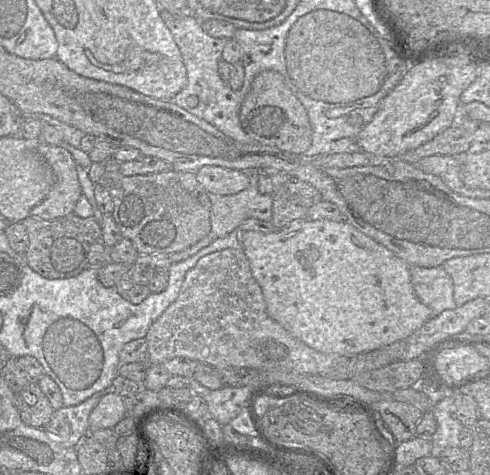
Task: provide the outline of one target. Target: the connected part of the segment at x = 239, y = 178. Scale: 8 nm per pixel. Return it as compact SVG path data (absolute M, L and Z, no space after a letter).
M204 166L196 172L196 178L209 195L237 194L251 183L247 172L220 166Z

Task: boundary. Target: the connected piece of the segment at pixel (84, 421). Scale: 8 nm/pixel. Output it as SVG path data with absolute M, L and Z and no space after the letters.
M96 393L76 406L54 411L48 425L43 428L50 440L61 447L76 447L88 435L88 418L102 393Z

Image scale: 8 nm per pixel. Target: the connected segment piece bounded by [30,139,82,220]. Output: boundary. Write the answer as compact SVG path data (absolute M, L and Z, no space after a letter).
M40 141L38 151L51 167L55 182L44 200L30 211L30 217L54 220L72 214L82 196L73 157L61 146Z

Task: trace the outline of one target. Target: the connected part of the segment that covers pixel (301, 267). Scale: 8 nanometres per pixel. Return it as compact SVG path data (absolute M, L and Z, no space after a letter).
M307 218L297 219L273 233L257 231L240 232L240 241L244 253L249 260L252 275L262 289L268 316L285 328L293 337L318 352L329 355L353 357L361 353L377 350L407 338L422 327L428 320L433 318L433 311L427 305L423 304L414 292L411 283L411 266L403 259L396 256L391 250L347 222L309 220Z

